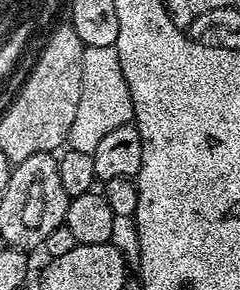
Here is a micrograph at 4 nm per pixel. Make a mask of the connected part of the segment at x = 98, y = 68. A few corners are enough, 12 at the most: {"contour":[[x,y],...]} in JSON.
{"contour":[[116,47],[83,54],[69,148],[92,152],[133,120]]}

